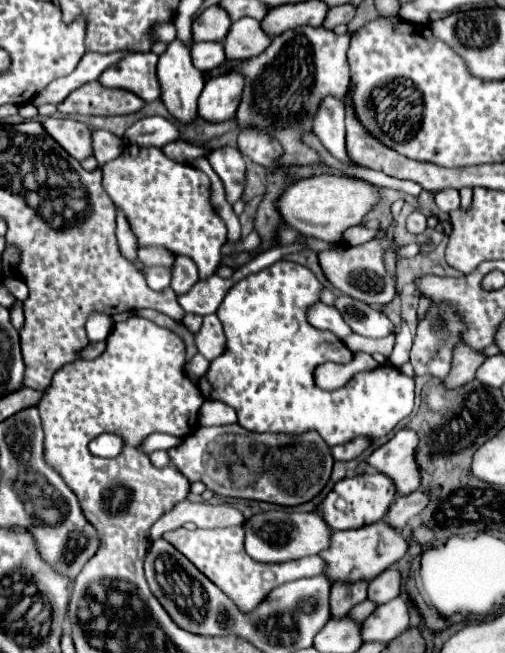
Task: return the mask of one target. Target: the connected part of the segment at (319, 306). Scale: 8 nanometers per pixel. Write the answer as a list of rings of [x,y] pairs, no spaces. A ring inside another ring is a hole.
[[[316,303],[314,307],[310,307],[308,311],[308,321],[318,327],[318,329],[330,329],[332,333],[336,333],[340,339],[352,335],[352,329],[344,323],[342,315],[336,311],[336,307],[324,305],[324,303]]]

